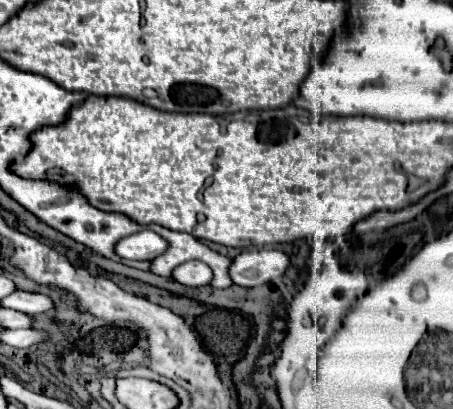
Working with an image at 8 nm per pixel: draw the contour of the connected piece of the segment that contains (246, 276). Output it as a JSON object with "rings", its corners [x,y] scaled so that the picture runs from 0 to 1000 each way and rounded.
{"rings":[[[561,611],[561,616],[530,616],[508,655],[503,670],[512,689],[539,704],[587,694],[614,675],[623,675],[636,655],[640,636],[618,611]]]}

